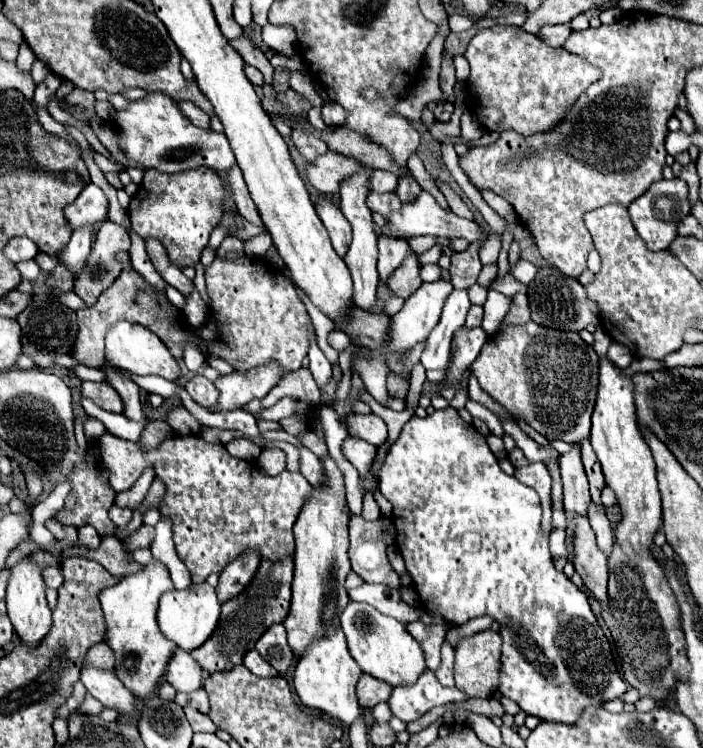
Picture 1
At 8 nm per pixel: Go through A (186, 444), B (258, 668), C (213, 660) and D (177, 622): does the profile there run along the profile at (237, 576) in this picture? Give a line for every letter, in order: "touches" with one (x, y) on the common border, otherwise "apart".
A: touches (241, 554)
B: apart
C: touches (246, 585)
D: touches (217, 596)

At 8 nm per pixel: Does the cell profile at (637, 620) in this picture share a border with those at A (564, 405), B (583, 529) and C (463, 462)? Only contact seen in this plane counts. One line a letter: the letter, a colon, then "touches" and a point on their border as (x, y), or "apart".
A: touches (595, 398)
B: touches (608, 581)
C: touches (624, 681)

